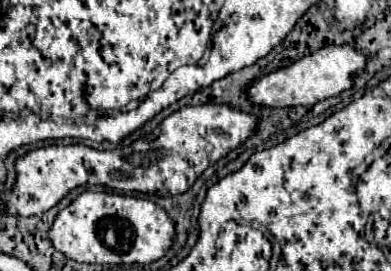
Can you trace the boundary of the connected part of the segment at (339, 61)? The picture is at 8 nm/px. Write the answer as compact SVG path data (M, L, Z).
M327 45L317 53L311 53L293 65L277 69L267 77L255 81L249 89L249 97L259 105L269 107L291 107L291 105L315 105L327 97L333 97L341 91L353 87L353 81L365 71L369 57L363 51L357 51L351 45Z

